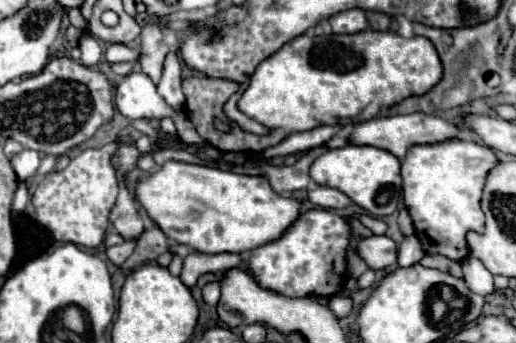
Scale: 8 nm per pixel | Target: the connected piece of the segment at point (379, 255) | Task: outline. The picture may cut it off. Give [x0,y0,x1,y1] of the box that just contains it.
[356,236,396,270]

